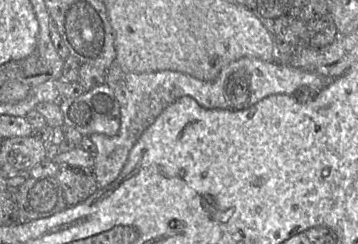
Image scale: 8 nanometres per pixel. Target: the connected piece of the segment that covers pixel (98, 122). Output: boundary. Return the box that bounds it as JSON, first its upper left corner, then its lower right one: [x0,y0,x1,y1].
[58,84,120,137]

